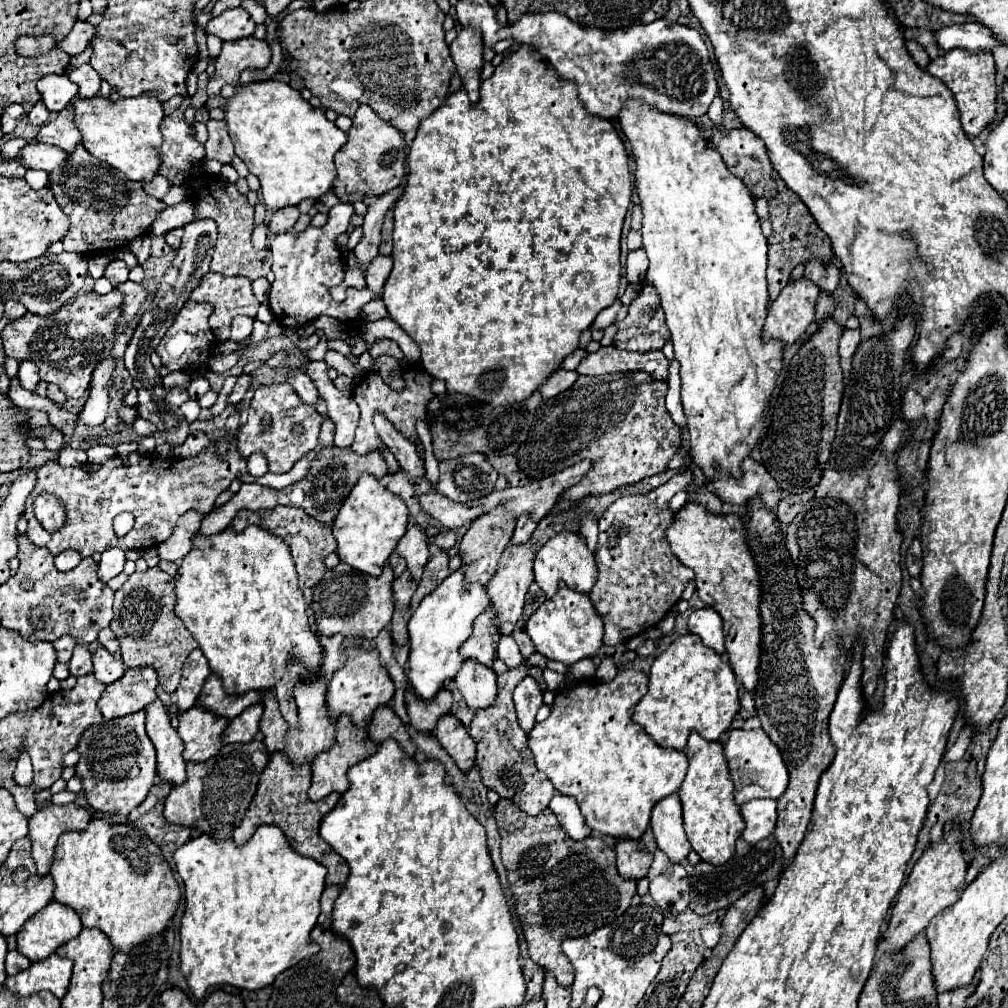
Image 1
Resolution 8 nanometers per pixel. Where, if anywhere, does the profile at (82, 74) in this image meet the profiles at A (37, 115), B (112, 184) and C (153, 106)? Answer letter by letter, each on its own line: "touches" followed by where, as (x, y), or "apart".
A: apart
B: apart
C: touches (90, 97)

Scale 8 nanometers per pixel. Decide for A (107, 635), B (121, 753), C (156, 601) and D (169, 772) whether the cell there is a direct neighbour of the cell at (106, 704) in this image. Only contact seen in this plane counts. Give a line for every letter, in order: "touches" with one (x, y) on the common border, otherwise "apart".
A: apart
B: touches (124, 715)
C: touches (150, 666)
D: touches (151, 703)

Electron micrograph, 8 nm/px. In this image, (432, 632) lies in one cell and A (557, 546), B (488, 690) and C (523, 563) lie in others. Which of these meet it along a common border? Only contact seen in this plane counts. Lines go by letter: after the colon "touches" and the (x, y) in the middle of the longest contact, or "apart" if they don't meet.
A: apart
B: touches (458, 671)
C: touches (488, 596)

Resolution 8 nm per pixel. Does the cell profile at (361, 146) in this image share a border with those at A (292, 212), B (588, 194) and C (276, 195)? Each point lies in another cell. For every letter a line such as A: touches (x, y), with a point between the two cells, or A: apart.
A: apart
B: touches (406, 166)
C: touches (334, 161)

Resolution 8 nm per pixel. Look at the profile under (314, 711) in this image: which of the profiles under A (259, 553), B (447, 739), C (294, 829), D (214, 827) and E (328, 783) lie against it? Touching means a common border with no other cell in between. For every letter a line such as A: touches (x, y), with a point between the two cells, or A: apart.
A: touches (294, 700)
B: apart
C: touches (287, 757)
D: touches (265, 748)
E: touches (329, 748)

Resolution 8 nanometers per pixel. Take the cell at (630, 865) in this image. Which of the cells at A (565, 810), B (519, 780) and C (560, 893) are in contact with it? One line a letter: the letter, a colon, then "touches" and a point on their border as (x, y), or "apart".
A: apart
B: apart
C: touches (617, 870)

